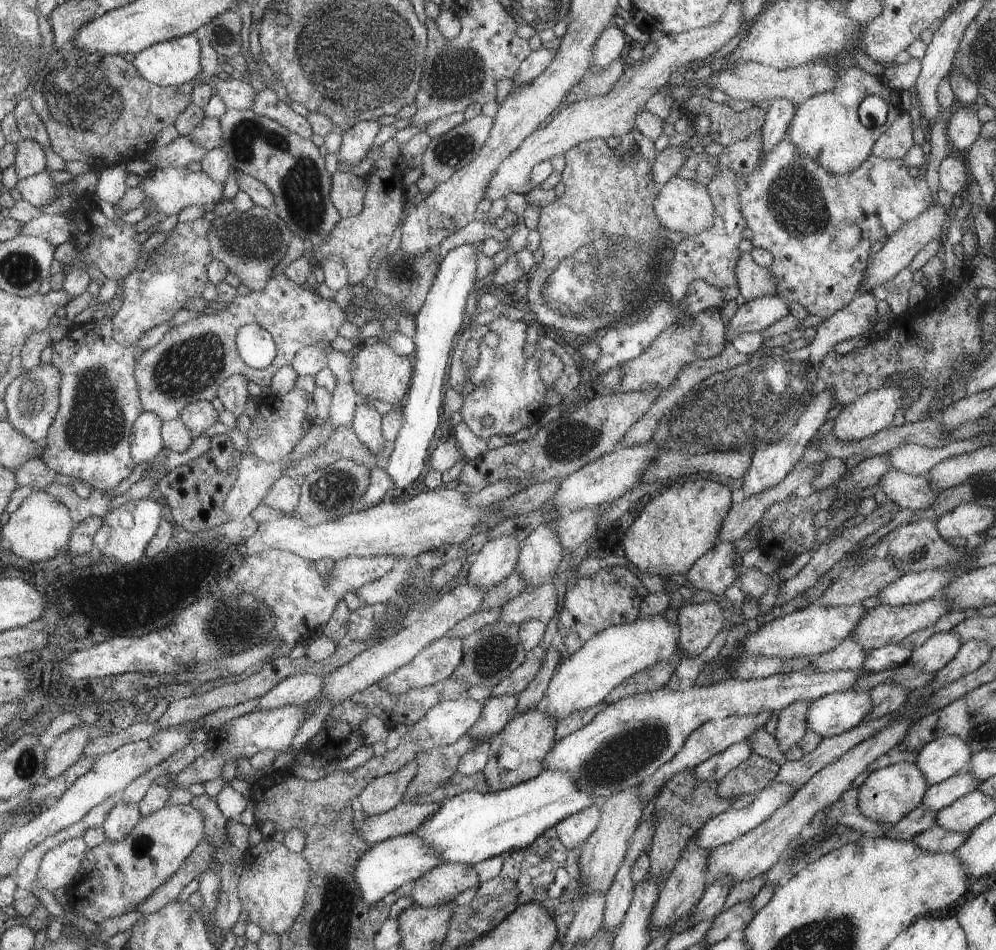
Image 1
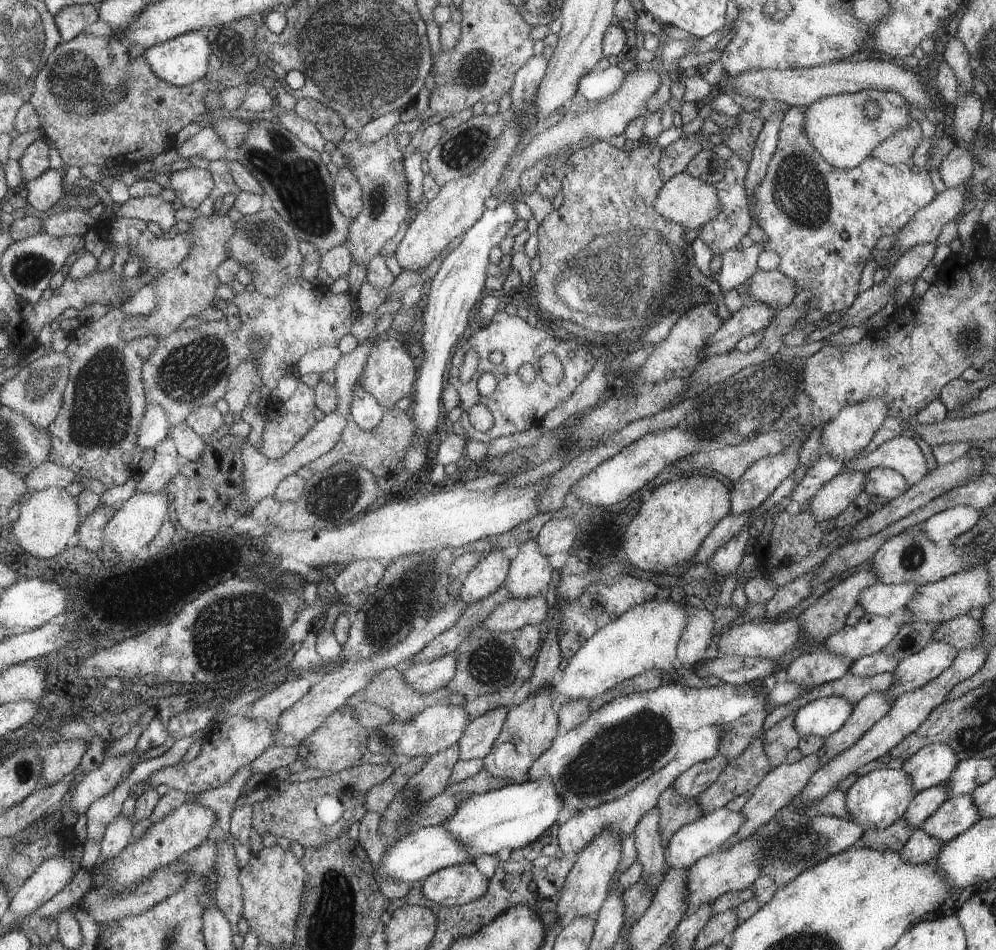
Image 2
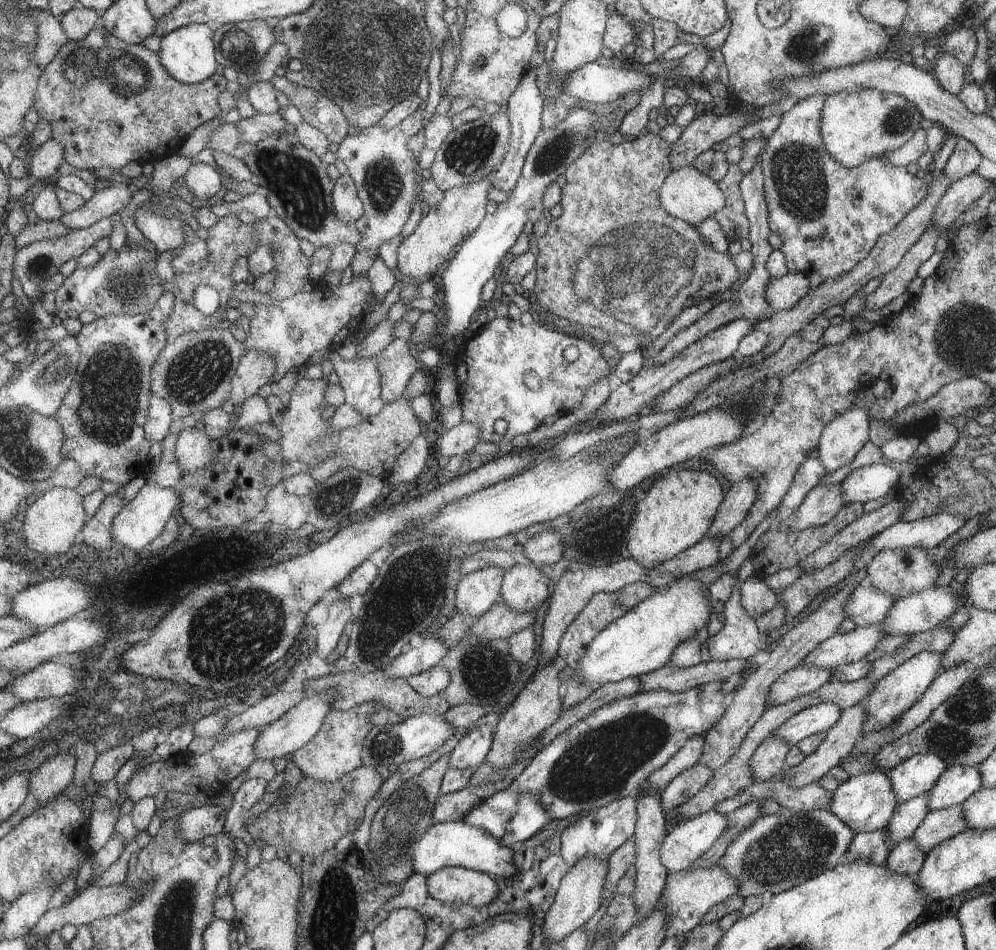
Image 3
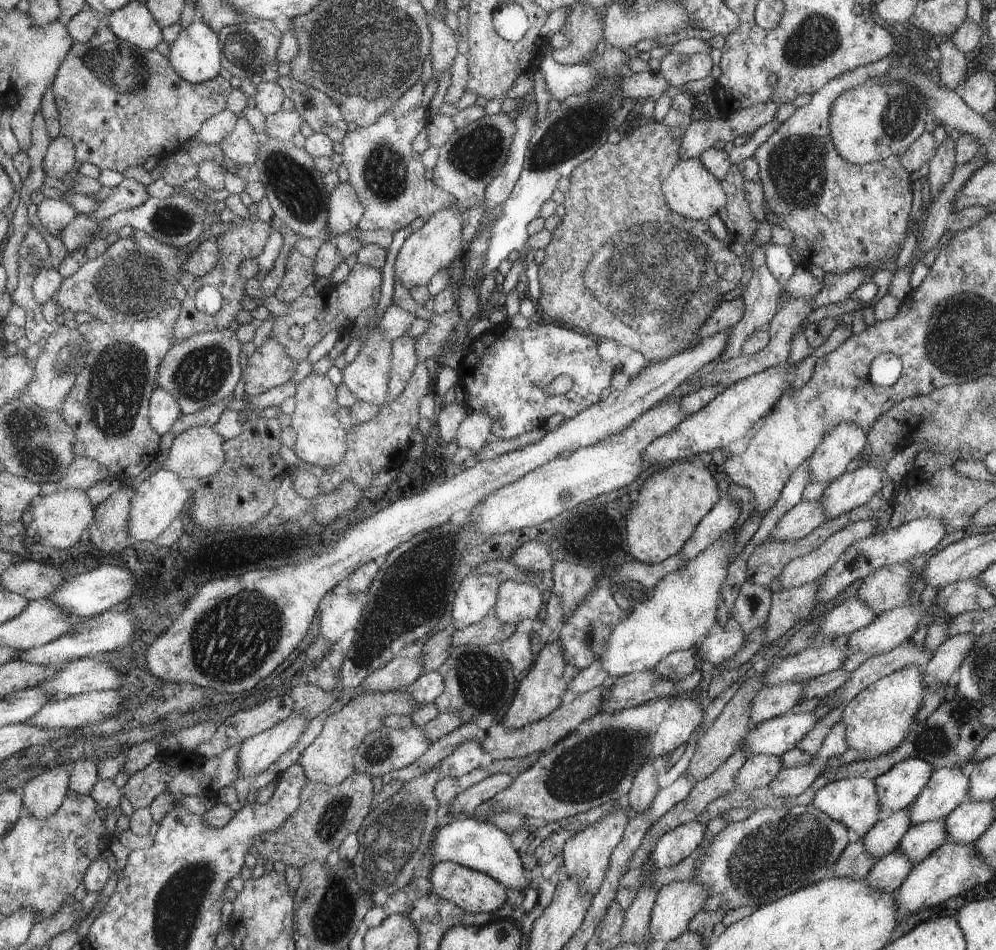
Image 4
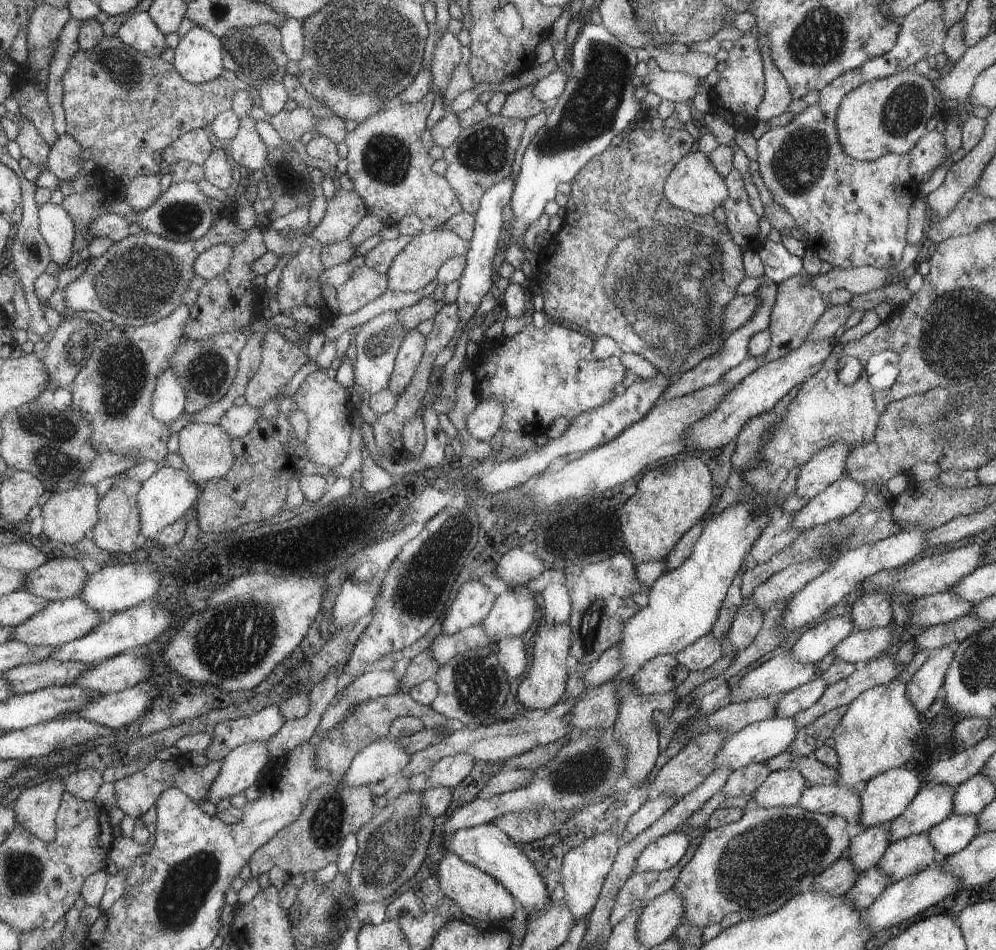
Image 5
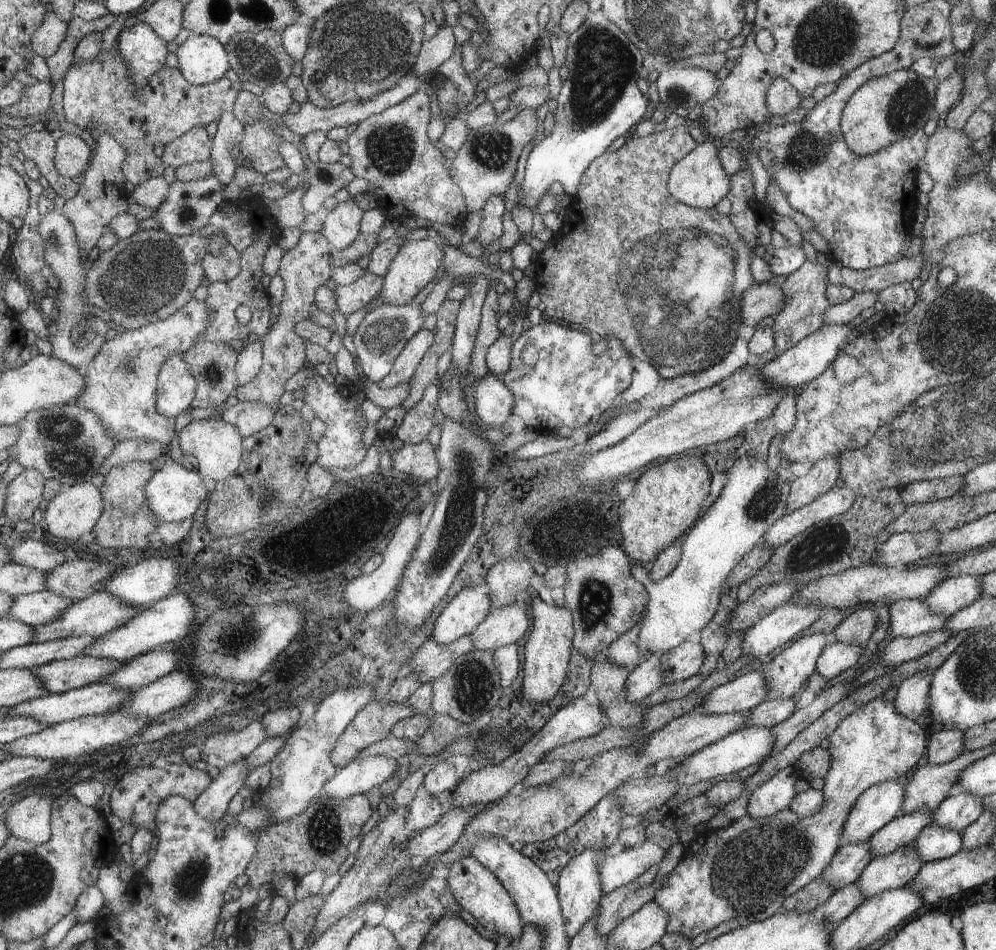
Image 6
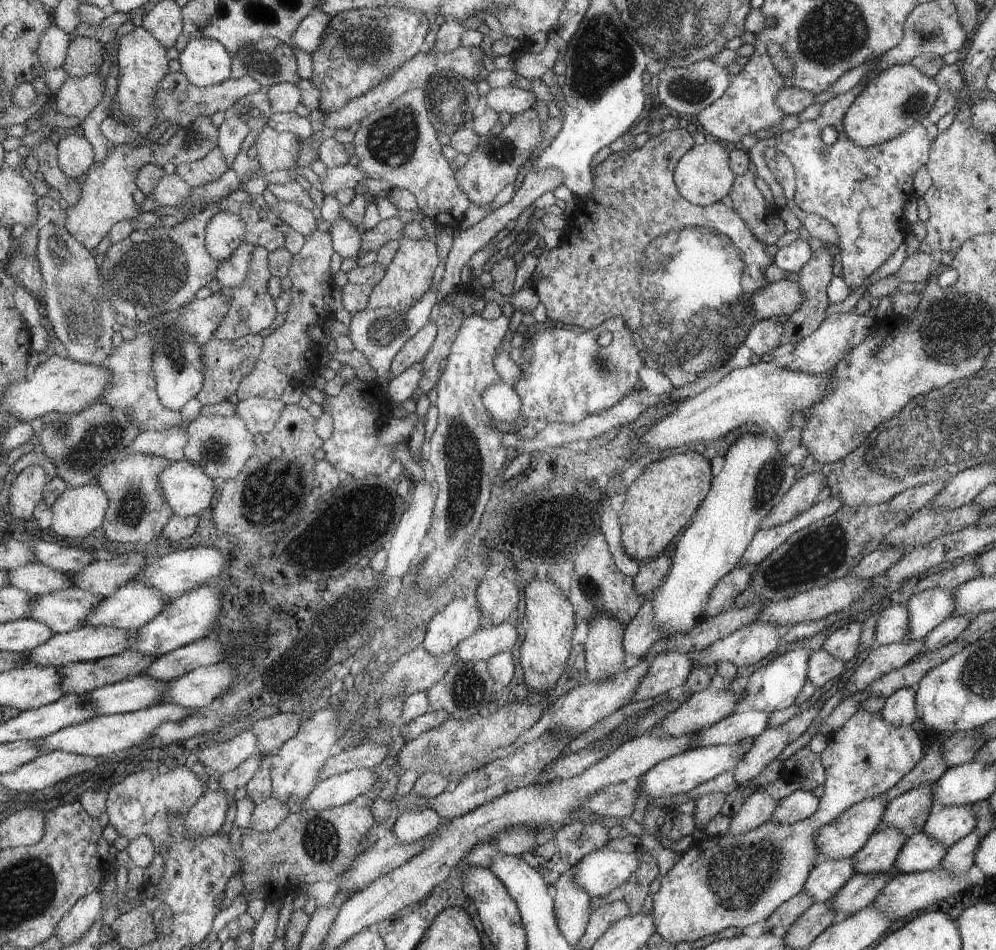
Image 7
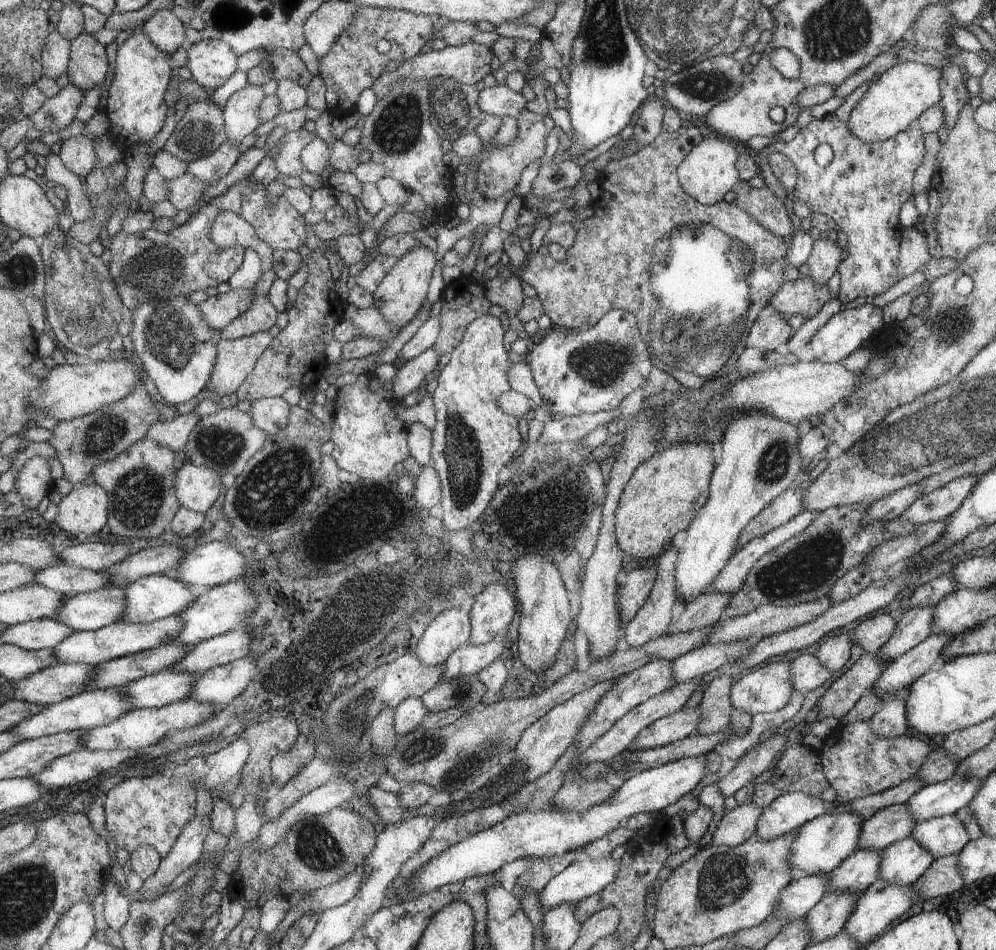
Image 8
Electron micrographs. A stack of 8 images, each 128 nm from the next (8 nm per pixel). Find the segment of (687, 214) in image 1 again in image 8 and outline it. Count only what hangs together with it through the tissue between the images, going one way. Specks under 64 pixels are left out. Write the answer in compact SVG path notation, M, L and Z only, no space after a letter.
M706 138L695 146L686 156L677 172L686 193L702 205L714 205L721 202L724 196L740 182L740 170L737 168L738 152L736 148L720 138Z

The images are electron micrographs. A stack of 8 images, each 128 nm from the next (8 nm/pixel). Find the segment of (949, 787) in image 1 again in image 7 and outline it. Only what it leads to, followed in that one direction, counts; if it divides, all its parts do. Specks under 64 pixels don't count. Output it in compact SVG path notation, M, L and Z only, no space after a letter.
M852 857L818 861L802 891L809 893L814 903L830 901L855 873Z

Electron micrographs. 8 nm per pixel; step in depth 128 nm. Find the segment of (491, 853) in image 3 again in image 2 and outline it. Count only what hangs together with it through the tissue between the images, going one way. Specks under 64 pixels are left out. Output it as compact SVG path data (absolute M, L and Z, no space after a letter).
M443 825L420 827L417 830L412 830L404 838L398 840L396 844L385 848L382 862L376 868L376 876L384 878L384 880L390 878L390 880L421 883L425 878L443 868L462 863L466 864L466 862L475 864L475 860L476 858L470 852L470 848L466 848L466 844L462 844L462 840L458 840Z

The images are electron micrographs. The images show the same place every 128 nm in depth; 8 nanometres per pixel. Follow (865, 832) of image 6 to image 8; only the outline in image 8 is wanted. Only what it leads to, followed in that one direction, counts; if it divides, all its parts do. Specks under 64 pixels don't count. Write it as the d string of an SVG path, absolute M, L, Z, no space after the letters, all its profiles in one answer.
M845 811L844 813L826 813L823 816L804 824L797 840L793 843L790 865L795 874L822 875L834 871L841 863L857 849L861 839L861 829L865 819L858 814Z

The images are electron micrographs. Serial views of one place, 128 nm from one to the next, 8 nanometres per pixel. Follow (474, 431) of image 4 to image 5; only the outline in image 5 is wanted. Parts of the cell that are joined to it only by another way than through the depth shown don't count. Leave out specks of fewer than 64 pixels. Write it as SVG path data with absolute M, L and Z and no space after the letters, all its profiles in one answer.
M495 399L480 401L476 409L468 416L467 430L476 441L490 441L500 434L503 422L503 407Z

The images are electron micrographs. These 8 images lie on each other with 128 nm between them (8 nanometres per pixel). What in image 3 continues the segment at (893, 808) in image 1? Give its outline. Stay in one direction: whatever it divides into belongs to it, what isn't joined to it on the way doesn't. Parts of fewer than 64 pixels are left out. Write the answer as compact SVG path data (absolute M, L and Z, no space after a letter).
M877 769L856 777L850 777L846 782L840 784L833 792L833 800L828 809L856 834L886 830L890 820L893 820L896 815L898 806L900 803L896 793L894 793L890 776Z

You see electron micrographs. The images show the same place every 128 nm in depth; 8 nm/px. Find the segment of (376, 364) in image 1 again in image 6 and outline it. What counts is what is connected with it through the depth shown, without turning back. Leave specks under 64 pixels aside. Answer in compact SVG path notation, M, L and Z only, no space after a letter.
M421 329L411 340L408 340L408 343L394 362L392 370L378 383L378 386L382 389L392 389L410 382L422 358L424 358L428 348L433 343L433 332Z

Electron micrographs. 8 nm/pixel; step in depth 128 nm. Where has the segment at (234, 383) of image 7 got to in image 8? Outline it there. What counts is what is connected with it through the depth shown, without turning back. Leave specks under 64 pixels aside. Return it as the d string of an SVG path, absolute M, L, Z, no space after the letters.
M263 331L242 339L220 339L217 361L208 390L219 397L236 393L257 366L258 358L270 347L273 337Z

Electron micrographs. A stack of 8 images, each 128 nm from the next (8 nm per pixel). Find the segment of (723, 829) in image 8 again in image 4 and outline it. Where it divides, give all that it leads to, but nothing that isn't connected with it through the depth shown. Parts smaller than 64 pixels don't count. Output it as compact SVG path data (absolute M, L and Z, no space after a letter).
M838 721L832 726L818 753L808 765L782 768L780 775L768 787L776 797L796 797L802 795L823 774L828 762L848 750L846 726Z

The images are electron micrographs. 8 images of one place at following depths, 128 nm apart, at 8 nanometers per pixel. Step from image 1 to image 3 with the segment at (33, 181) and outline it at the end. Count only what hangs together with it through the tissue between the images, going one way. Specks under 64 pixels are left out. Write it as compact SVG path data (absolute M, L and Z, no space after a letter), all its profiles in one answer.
M63 162L61 167L58 168L56 178L50 178L50 180L46 181L46 184L42 186L42 190L38 192L38 196L36 196L36 200L34 200L34 203L32 204L32 208L40 220L58 221L62 219L64 214L66 214L66 212L61 208L61 204L56 197L54 184L58 177L68 175L70 172L74 172L74 168Z

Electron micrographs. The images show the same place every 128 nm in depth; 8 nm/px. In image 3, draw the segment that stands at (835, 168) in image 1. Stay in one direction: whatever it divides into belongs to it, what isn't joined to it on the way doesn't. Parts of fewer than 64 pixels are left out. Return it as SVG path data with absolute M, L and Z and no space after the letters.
M877 89L833 93L825 96L821 136L829 156L852 169L908 143L920 128L920 114L917 106L904 97Z

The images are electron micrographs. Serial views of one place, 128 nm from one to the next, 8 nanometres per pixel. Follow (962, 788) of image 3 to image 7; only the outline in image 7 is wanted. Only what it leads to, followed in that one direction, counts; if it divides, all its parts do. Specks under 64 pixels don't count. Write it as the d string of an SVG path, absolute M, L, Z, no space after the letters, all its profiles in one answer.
M880 826L852 857L855 872L869 874L890 871L907 840L898 828Z

